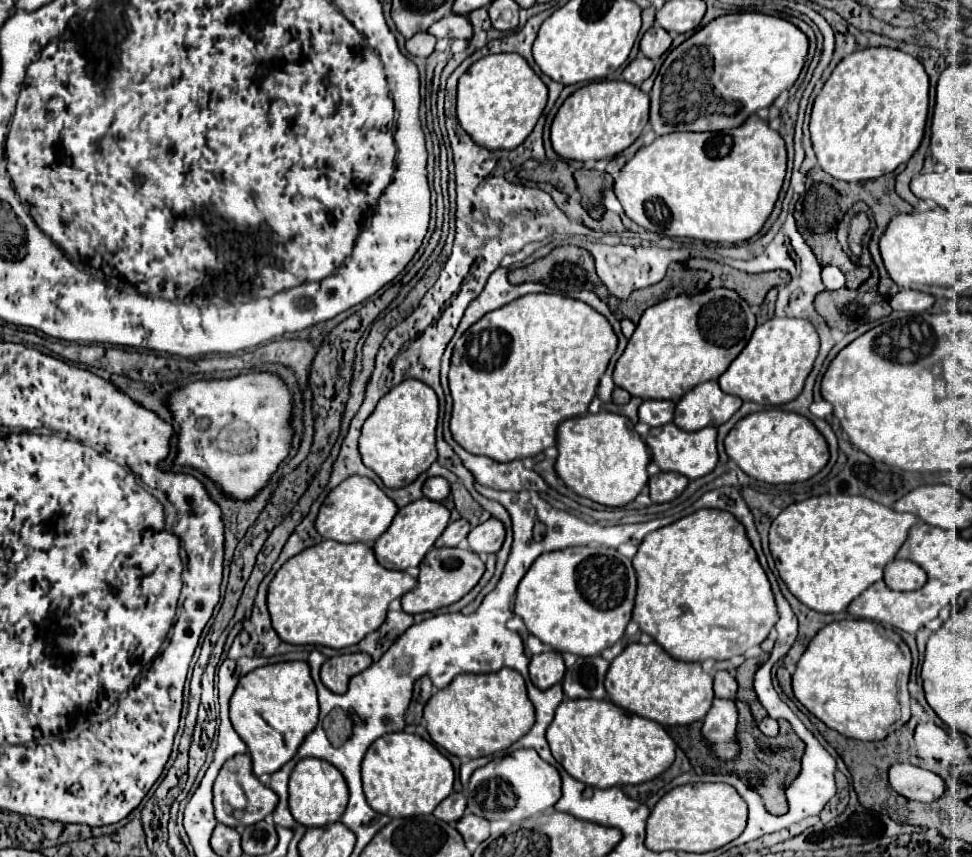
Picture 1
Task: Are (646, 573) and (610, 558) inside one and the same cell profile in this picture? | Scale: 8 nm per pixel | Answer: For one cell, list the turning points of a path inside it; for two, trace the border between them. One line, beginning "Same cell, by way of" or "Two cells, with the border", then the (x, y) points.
Two cells, with the border (632, 560), (633, 568), (635, 569), (637, 575), (637, 589), (635, 605), (632, 611), (632, 620)

